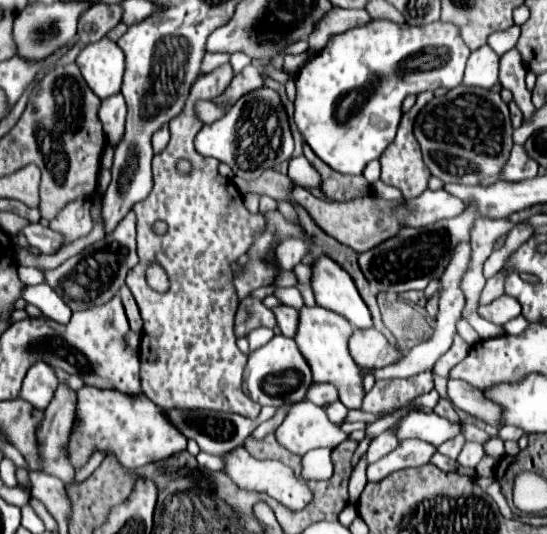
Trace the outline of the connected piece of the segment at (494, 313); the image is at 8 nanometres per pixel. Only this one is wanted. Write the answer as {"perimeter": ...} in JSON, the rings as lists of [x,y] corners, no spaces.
{"perimeter":[[[502,294],[502,296],[496,298],[494,302],[490,302],[488,306],[480,306],[480,308],[478,308],[478,314],[480,314],[482,318],[494,322],[494,324],[504,326],[508,320],[520,316],[520,310],[522,310],[522,308],[520,308],[518,300],[514,300],[512,296]]]}

